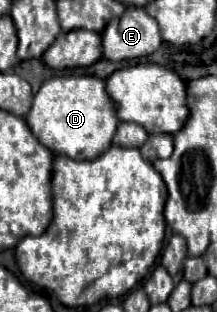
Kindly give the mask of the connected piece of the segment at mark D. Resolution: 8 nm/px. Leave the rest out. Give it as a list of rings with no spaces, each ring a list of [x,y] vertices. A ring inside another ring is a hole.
[[[52,77],[44,81],[34,97],[26,123],[38,141],[52,153],[66,155],[76,161],[96,159],[110,145],[118,127],[116,105],[106,93],[104,81],[98,77]]]

